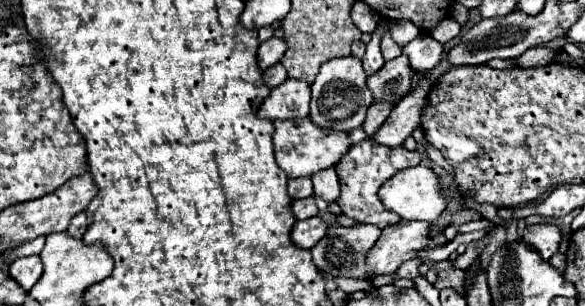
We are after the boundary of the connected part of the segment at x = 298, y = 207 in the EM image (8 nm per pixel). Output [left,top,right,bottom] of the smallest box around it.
[291,198,319,220]

